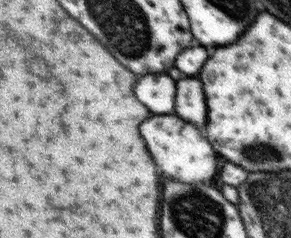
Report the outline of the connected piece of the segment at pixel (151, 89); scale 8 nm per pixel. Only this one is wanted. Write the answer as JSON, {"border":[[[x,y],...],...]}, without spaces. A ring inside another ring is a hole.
{"border":[[[150,74],[140,79],[140,101],[144,101],[156,115],[174,111],[174,91],[176,81],[169,75]]]}

